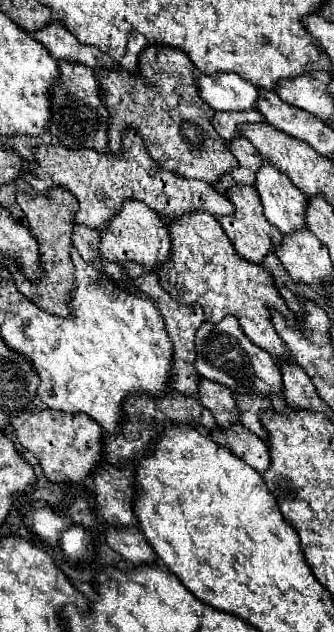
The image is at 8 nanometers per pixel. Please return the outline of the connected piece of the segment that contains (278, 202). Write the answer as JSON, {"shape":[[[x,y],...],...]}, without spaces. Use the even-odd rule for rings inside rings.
{"shape":[[[268,159],[256,171],[256,191],[260,195],[266,219],[282,233],[294,233],[306,227],[306,195],[292,185],[292,181],[278,171]]]}

